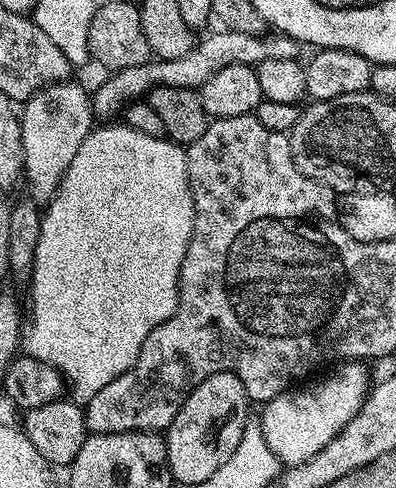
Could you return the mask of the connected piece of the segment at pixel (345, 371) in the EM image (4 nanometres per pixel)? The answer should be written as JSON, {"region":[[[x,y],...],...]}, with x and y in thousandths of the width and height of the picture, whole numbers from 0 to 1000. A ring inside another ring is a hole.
{"region":[[[904,738],[859,746],[833,758],[838,764],[828,773],[790,783],[785,791],[765,785],[737,793],[662,832],[664,898],[707,949],[717,955],[758,953],[790,941],[790,932],[801,932],[801,924],[843,900],[874,875],[881,859],[891,859],[891,850],[902,850],[939,787],[917,748],[924,746]]]}

